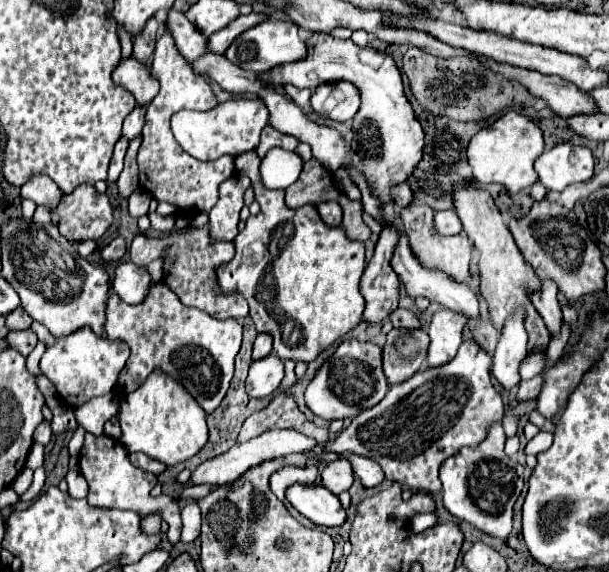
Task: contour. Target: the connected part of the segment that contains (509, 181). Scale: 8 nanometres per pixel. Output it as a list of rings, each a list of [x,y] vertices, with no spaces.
[[[510,111],[496,119],[492,125],[480,129],[468,145],[468,159],[474,173],[474,181],[486,183],[500,183],[508,189],[510,195],[516,195],[538,181],[534,171],[536,157],[544,151],[544,137],[540,127],[526,115]]]

